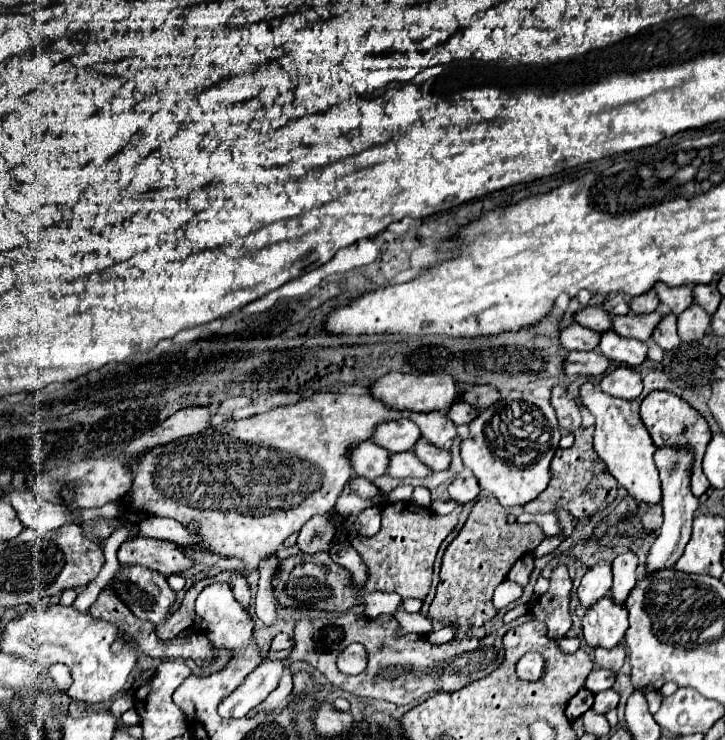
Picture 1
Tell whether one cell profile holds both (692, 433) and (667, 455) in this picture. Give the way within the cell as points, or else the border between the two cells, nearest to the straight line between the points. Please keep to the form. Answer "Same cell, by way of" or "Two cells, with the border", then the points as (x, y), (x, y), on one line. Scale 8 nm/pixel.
Two cells, with the border (658, 447), (672, 445), (680, 446), (690, 444), (697, 451), (695, 463), (692, 469), (691, 488)

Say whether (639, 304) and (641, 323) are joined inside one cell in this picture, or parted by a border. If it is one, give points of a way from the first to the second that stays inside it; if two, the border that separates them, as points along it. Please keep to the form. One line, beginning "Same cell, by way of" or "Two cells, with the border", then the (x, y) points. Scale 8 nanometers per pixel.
Two cells, with the border (630, 313), (648, 314), (654, 312), (658, 308), (658, 305), (660, 305), (660, 303)

